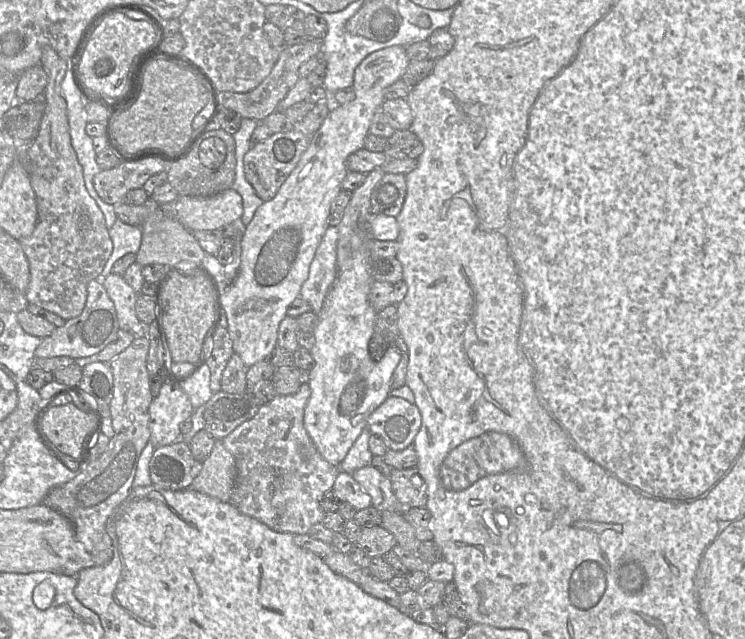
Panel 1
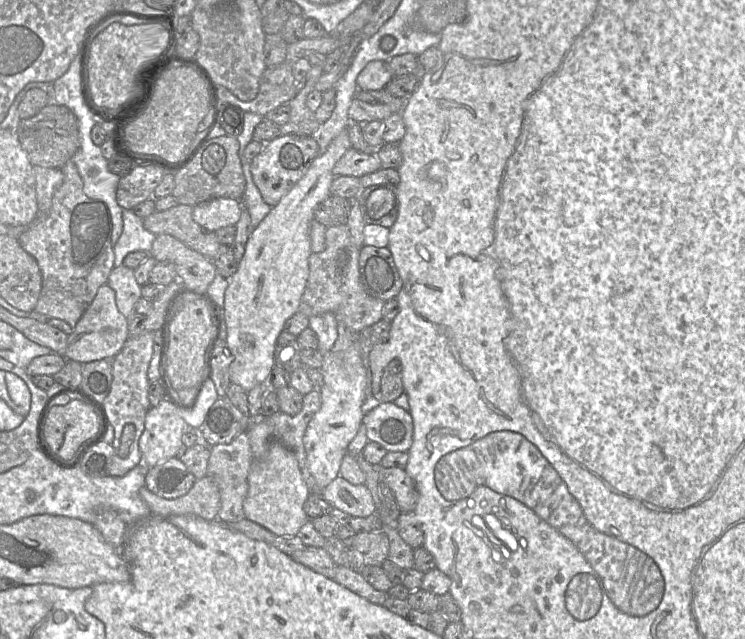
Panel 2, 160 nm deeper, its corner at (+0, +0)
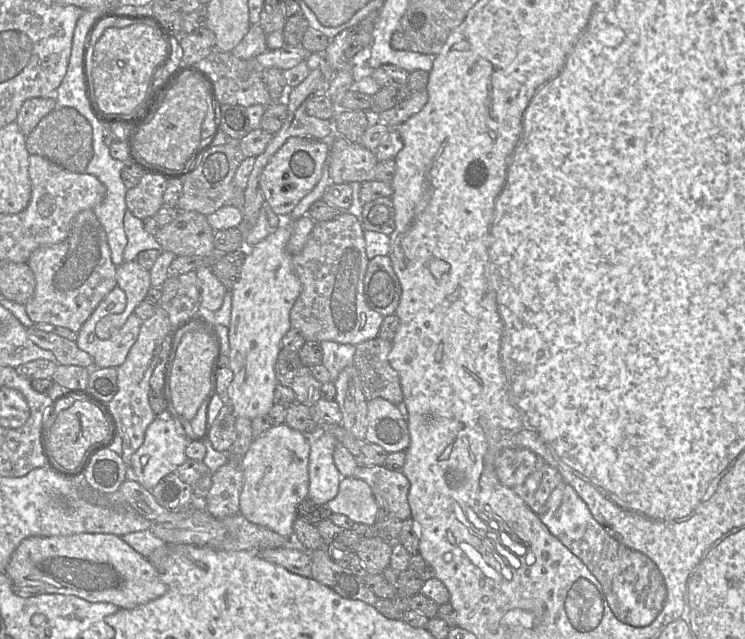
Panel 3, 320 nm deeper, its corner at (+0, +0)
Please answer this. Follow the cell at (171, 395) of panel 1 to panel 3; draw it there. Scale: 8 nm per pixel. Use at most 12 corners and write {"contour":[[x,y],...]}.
{"contour":[[156,416],[131,457],[151,491],[185,462],[186,436]]}

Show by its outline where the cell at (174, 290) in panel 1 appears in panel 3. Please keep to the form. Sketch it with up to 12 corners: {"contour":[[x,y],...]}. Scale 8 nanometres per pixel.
{"contour":[[191,329],[177,347],[170,390],[192,420],[212,390],[217,346]]}

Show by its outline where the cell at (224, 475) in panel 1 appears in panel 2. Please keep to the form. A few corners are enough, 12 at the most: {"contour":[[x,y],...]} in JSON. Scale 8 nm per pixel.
{"contour":[[209,476],[175,499],[144,485],[139,495],[155,517],[216,520],[220,492]]}

